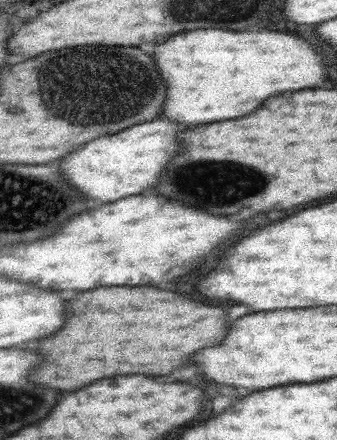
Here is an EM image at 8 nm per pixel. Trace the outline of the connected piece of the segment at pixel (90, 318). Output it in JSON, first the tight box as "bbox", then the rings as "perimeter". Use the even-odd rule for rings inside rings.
{"bbox":[31,287,229,391],"perimeter":[[[103,287],[97,291],[87,291],[73,299],[67,309],[67,327],[53,335],[51,339],[41,339],[37,351],[43,351],[45,363],[31,375],[37,383],[73,391],[85,387],[93,381],[115,377],[115,375],[167,375],[171,369],[187,367],[187,357],[191,357],[197,349],[215,347],[225,339],[229,323],[225,321],[225,309],[203,305],[195,299],[159,291],[153,287]],[[155,327],[157,327],[157,373],[155,373]]]}

